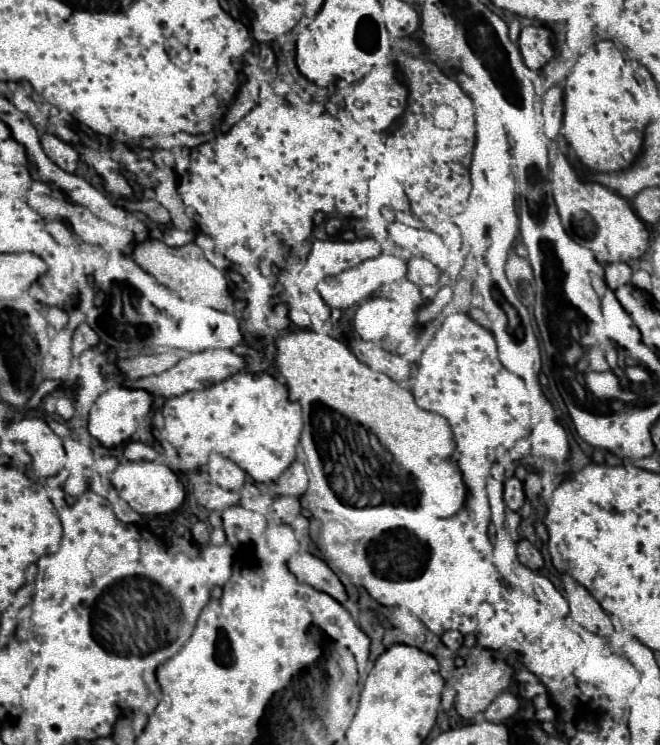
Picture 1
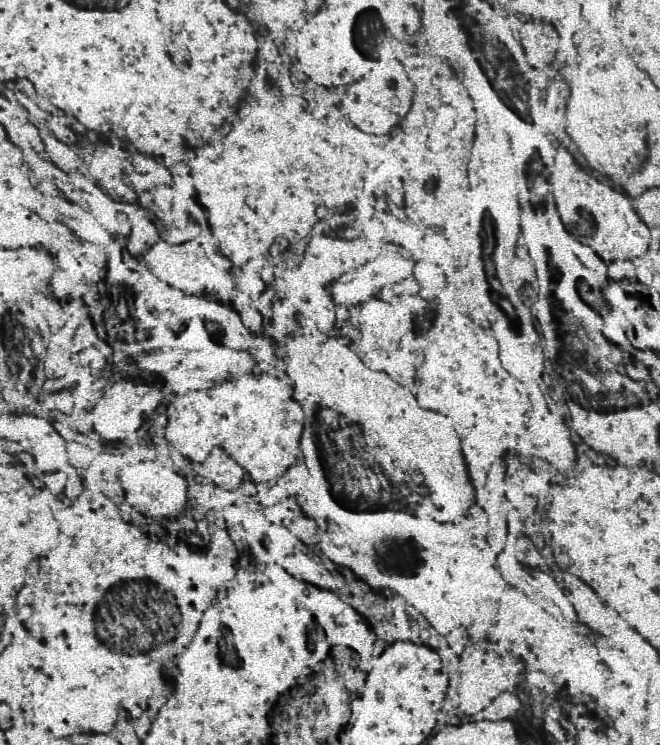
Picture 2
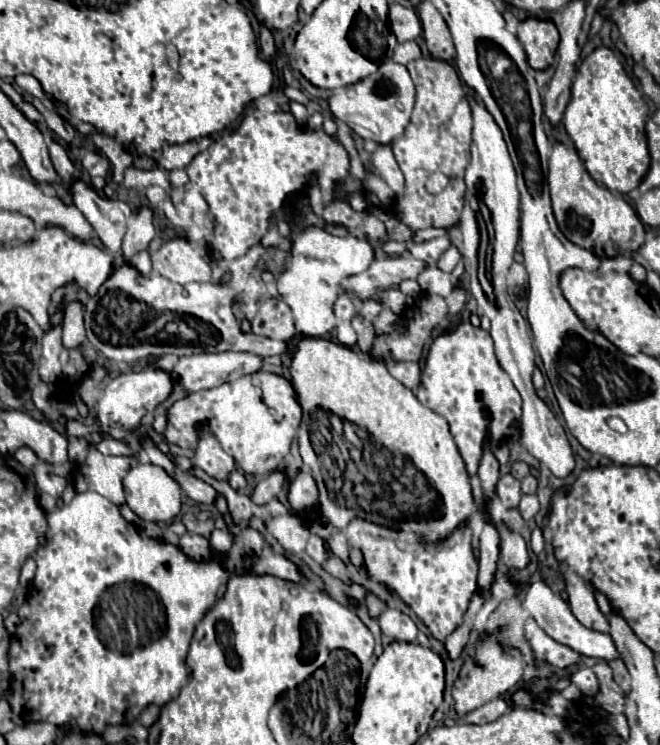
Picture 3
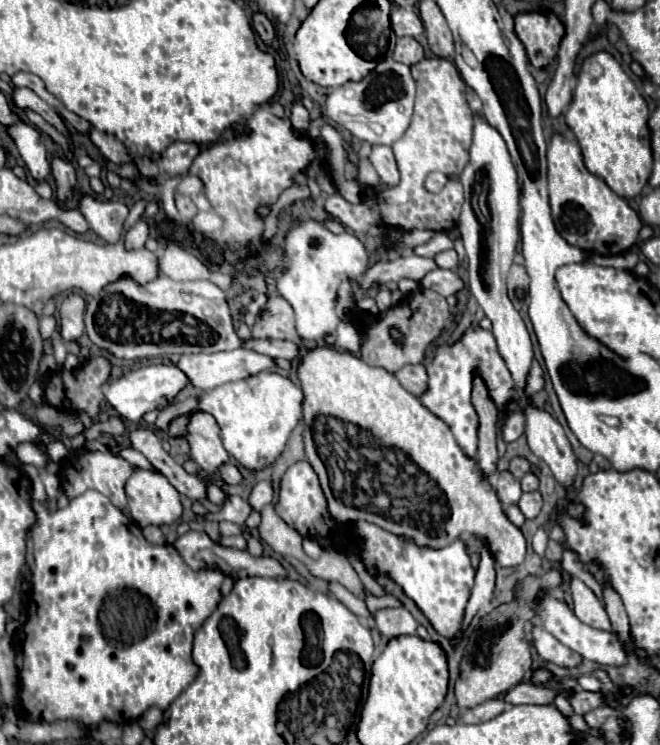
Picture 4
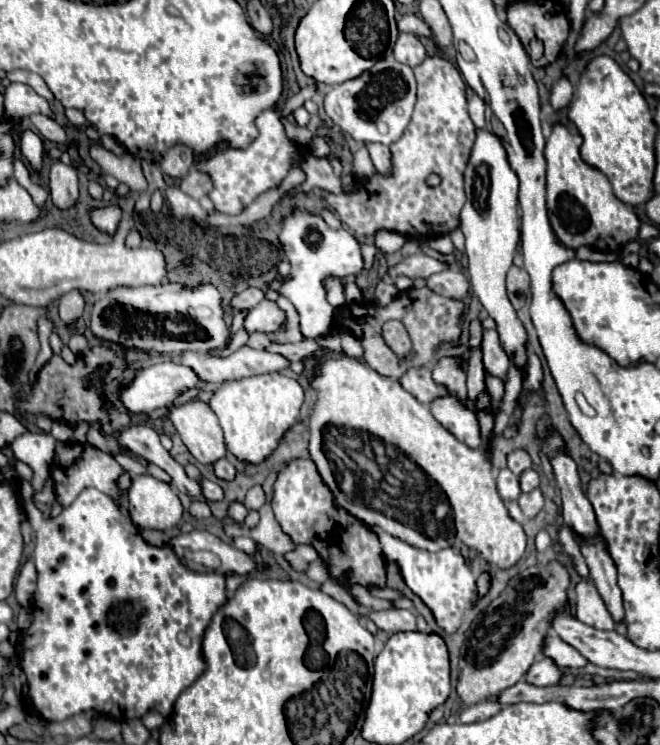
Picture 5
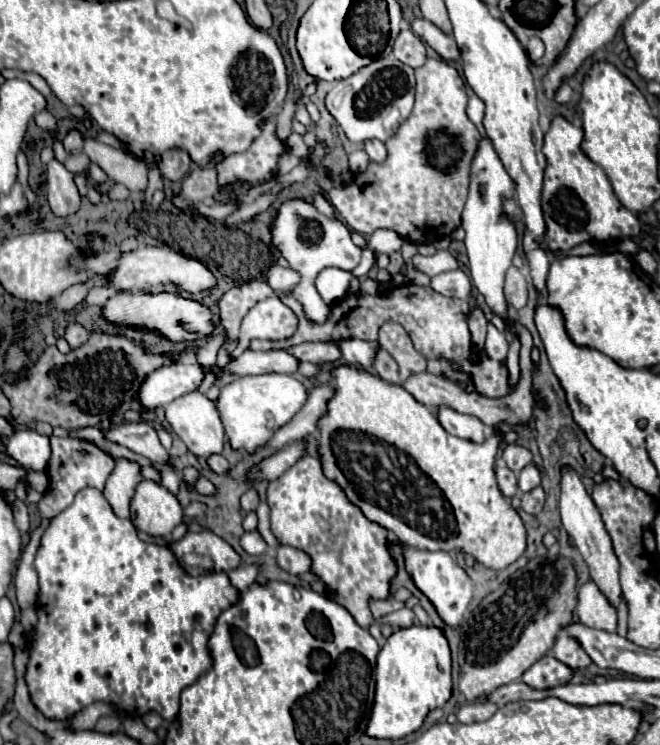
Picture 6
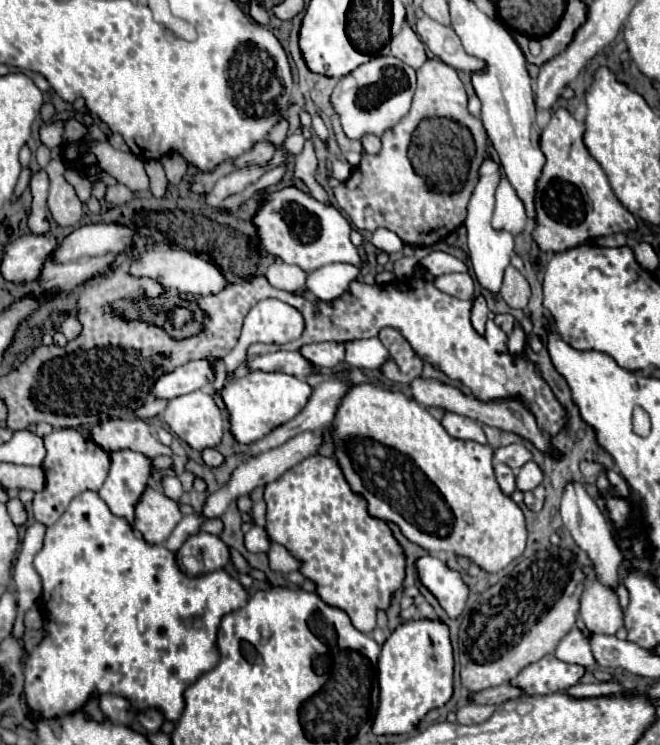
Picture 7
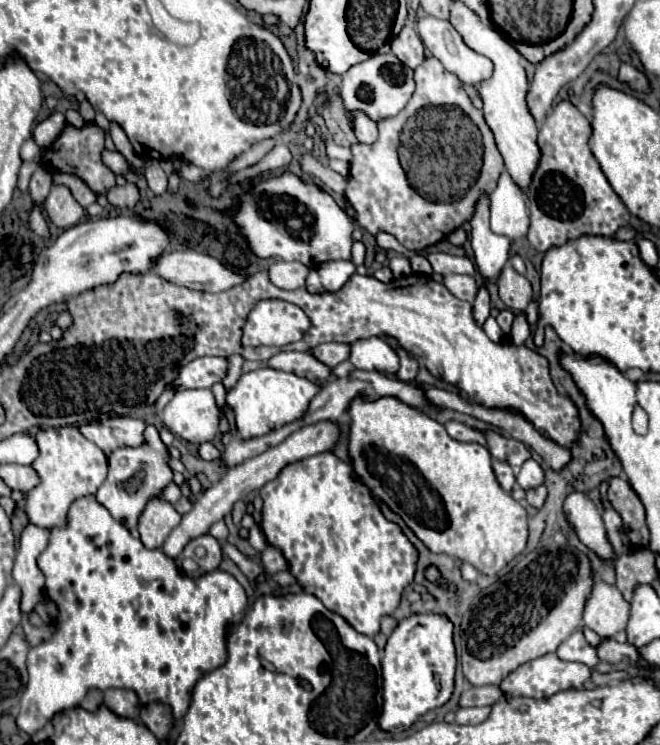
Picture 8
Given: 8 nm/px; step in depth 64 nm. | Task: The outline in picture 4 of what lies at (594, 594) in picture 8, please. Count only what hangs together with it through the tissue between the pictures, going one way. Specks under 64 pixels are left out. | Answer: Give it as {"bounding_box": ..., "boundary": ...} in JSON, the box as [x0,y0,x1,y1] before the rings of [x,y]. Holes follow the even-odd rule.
{"bounding_box":[570,576,610,630],"boundary":[[[576,576],[570,578],[570,594],[574,602],[574,614],[580,622],[598,628],[598,630],[610,630],[610,620],[604,610],[604,604],[594,596],[594,592]]]}

